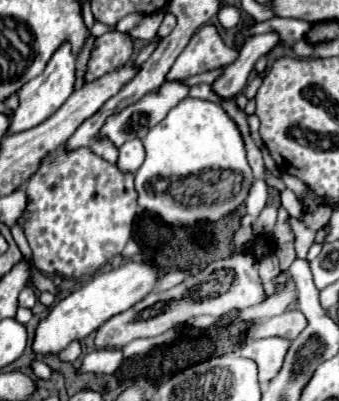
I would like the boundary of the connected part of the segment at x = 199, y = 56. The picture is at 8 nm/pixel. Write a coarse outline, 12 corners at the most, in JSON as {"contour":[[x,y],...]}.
{"contour":[[213,24],[199,28],[165,80],[229,66],[229,48]]}

